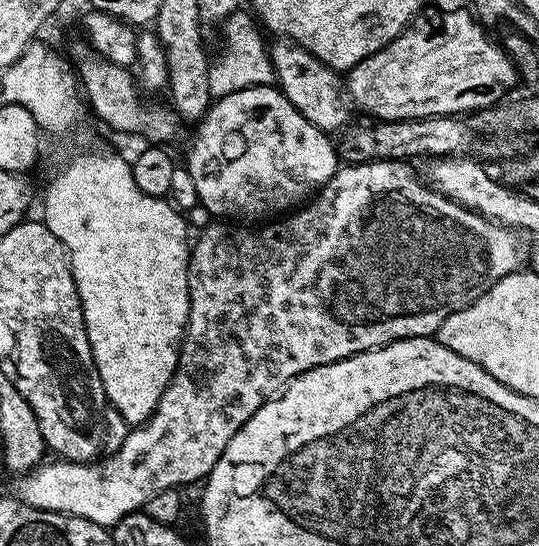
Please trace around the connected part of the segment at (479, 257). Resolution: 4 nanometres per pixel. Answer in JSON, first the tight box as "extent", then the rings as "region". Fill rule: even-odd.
{"extent":[16,161,523,529],"region":[[[374,161],[372,163],[355,163],[352,165],[338,166],[337,172],[327,180],[321,190],[316,192],[304,205],[298,206],[296,209],[288,212],[284,217],[278,218],[276,221],[265,221],[260,225],[238,225],[233,221],[209,221],[205,228],[201,231],[198,239],[194,238],[191,243],[189,253],[189,272],[187,273],[187,285],[189,286],[189,319],[185,322],[185,333],[181,337],[181,346],[177,353],[177,368],[173,376],[169,378],[167,389],[163,393],[163,397],[159,401],[159,405],[151,412],[149,420],[140,425],[134,426],[128,437],[123,441],[123,445],[119,445],[117,451],[112,452],[109,459],[102,458],[100,461],[92,463],[71,463],[68,461],[53,461],[57,463],[42,462],[40,467],[33,468],[32,471],[26,472],[20,476],[21,481],[17,485],[16,496],[22,503],[28,504],[29,507],[35,509],[43,509],[44,511],[58,511],[64,515],[74,515],[75,517],[83,517],[87,521],[95,521],[95,525],[111,529],[123,517],[127,517],[133,511],[140,511],[144,508],[147,501],[151,501],[151,497],[155,497],[164,491],[181,489],[184,483],[197,483],[208,479],[211,469],[215,469],[215,461],[219,461],[219,457],[223,453],[223,449],[227,449],[227,441],[231,441],[231,437],[235,437],[235,433],[239,433],[239,429],[245,424],[256,411],[264,405],[268,399],[274,398],[292,379],[296,379],[298,375],[302,375],[304,371],[309,371],[313,367],[319,365],[327,365],[334,363],[340,359],[345,359],[348,355],[358,355],[361,351],[371,351],[374,347],[383,347],[386,343],[394,343],[397,339],[424,339],[426,337],[436,336],[437,330],[443,325],[445,318],[452,311],[463,309],[473,300],[477,299],[486,291],[492,283],[497,283],[505,276],[511,274],[512,271],[518,270],[523,263],[523,251],[517,248],[517,239],[519,243],[518,232],[512,227],[504,227],[502,223],[496,223],[494,219],[489,219],[486,215],[481,215],[478,211],[467,209],[463,205],[459,205],[454,199],[448,199],[446,195],[441,195],[438,191],[434,191],[420,174],[417,175],[412,171],[410,164],[405,161]]]}

